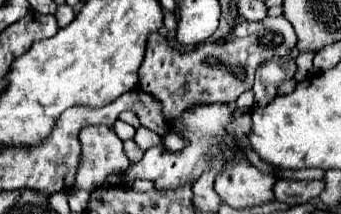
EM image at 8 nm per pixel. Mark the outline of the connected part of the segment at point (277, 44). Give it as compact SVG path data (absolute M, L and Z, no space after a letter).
M265 17L263 21L237 21L237 25L231 29L231 33L219 41L219 43L205 43L193 51L179 53L169 47L169 41L163 39L159 33L151 33L147 39L147 53L139 69L139 89L145 93L151 93L157 101L161 101L163 119L177 121L183 111L193 109L197 105L209 105L209 103L235 103L235 99L249 91L253 87L253 75L255 69L273 57L289 55L291 49L297 43L297 35L293 31L293 25L285 17Z

